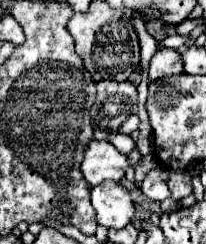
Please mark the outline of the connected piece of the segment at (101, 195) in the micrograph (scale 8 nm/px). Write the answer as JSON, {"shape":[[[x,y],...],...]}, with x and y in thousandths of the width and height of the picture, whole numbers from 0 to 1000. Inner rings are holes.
{"shape":[[[485,746],[447,770],[447,844],[466,902],[505,934],[602,934],[650,893],[650,836],[631,787],[573,746]]]}

